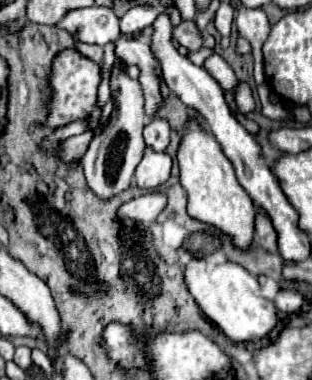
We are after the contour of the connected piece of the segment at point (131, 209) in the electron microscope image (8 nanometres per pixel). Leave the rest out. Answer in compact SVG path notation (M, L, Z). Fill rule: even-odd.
M147 192L143 196L133 198L127 204L123 204L119 208L117 218L121 220L121 218L129 216L135 222L147 222L147 224L151 224L151 222L155 222L155 218L159 216L159 212L165 206L167 206L167 196L163 192Z

